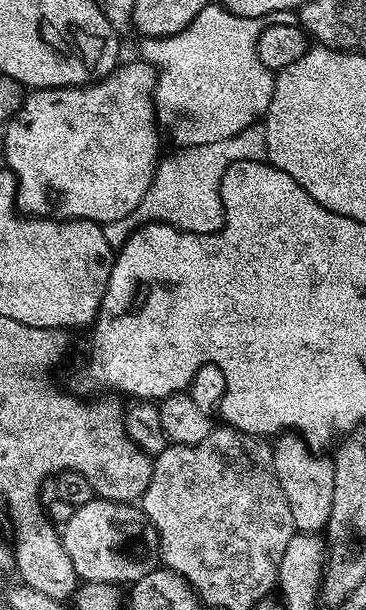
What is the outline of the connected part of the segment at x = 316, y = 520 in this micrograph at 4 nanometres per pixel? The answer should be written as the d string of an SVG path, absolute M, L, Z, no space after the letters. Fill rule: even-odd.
M295 433L281 434L272 448L274 473L278 477L278 485L282 485L282 493L286 493L286 505L290 505L297 532L320 533L327 528L330 505L334 501L334 469L333 460L324 457Z

